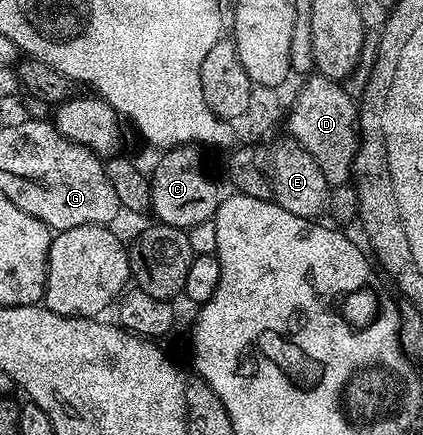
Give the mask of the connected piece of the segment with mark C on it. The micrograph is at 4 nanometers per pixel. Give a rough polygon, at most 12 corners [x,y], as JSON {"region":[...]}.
{"region":[[201,148],[163,152],[151,172],[151,214],[185,229],[220,206]]}

